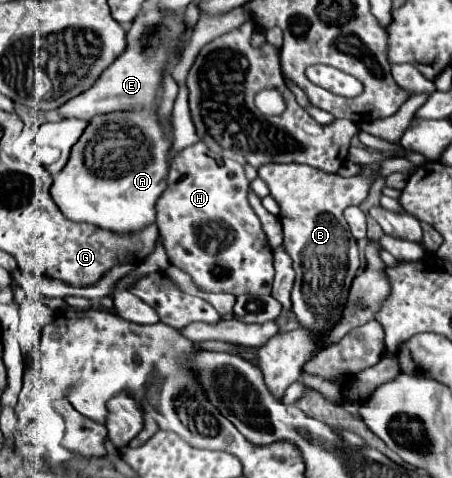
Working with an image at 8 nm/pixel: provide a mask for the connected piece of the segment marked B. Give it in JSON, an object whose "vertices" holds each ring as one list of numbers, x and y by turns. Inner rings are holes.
{"vertices":[[387,159,381,163,379,171,373,171,371,175,355,175,349,179,299,163,265,163,257,169,259,177,271,189,271,197,281,207,279,219,285,233,283,245,287,247,297,273,291,293,293,313,297,315,299,323,311,329,315,335,321,335,327,331,327,327,333,327,335,321,339,321,351,281,355,279,361,265,357,241,349,233,347,221,343,221,345,207,361,205,377,177,387,177,397,171,411,175,415,169,417,167,409,159],[337,261,339,267,333,267]]}

